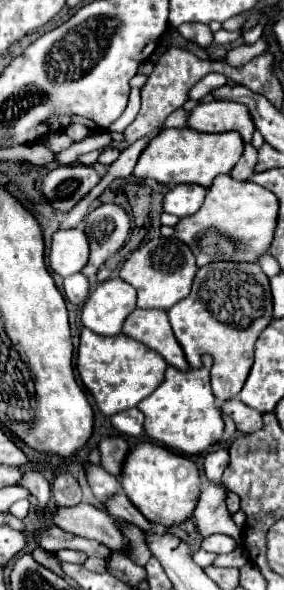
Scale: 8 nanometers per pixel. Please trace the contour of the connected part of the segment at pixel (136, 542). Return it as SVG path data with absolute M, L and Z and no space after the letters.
M117 520L121 524L121 530L123 534L129 538L131 542L131 560L135 564L145 564L149 558L151 558L151 550L149 550L149 544L145 542L145 536L143 532L135 526L135 524L123 524L123 520Z

